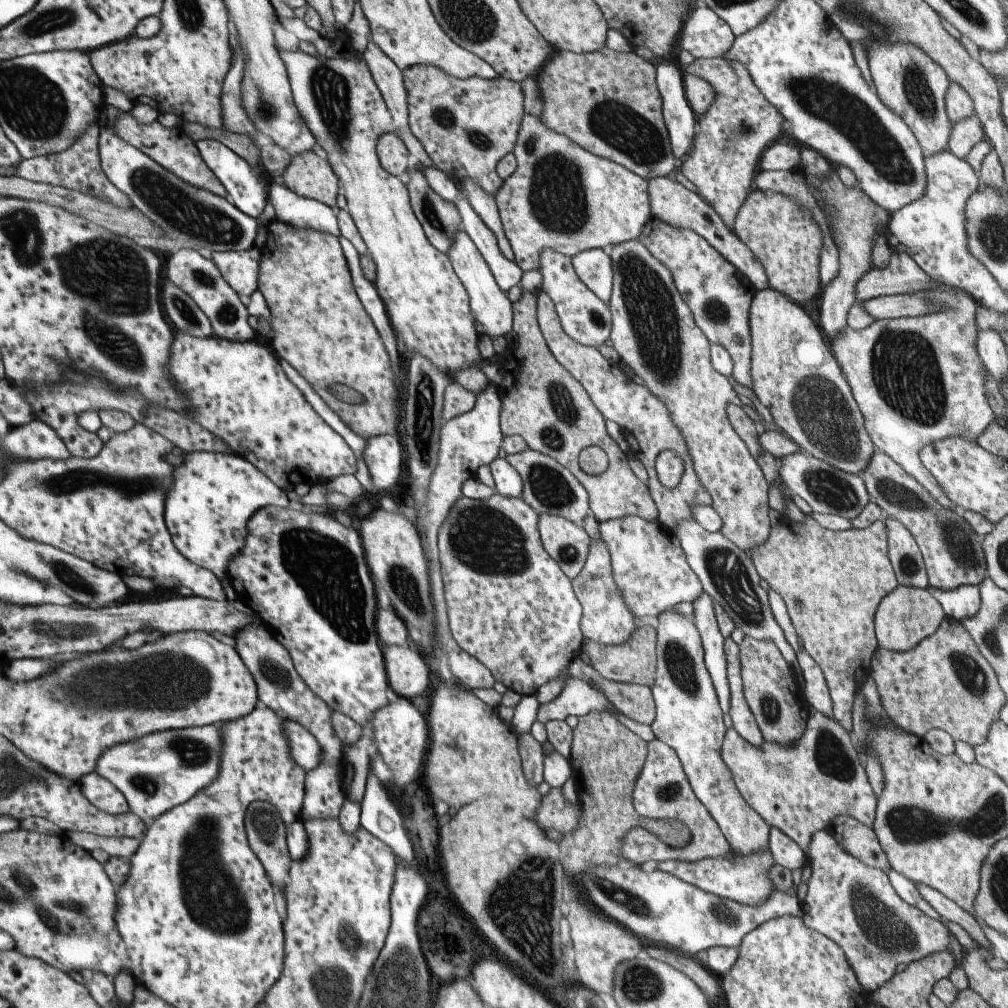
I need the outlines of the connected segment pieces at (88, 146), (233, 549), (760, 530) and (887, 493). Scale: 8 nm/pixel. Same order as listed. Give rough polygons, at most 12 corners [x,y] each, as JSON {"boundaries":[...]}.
{"boundaries":[[[101,114],[69,148],[17,176],[135,207],[102,167]],[[185,453],[175,546],[230,583],[259,509],[294,504],[243,456]],[[609,250],[609,340],[670,415],[718,530],[749,554],[783,498],[726,415],[670,272]],[[886,454],[859,477],[921,553],[928,588],[978,585],[982,538]]]}

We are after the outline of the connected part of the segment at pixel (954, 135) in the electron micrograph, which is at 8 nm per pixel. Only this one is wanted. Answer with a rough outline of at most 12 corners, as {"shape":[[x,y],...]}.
{"shape":[[973,114],[952,126],[947,150],[957,158],[985,138]]}

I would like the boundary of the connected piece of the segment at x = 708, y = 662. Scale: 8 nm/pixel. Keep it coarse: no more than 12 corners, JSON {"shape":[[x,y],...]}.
{"shape":[[708,594],[691,602],[702,659],[723,714],[729,710],[723,637]]}

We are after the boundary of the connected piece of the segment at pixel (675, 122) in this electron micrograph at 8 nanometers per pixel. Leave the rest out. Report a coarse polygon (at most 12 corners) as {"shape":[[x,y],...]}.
{"shape":[[655,62],[656,87],[670,149],[677,161],[694,140],[697,116],[681,72]]}

